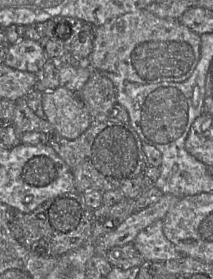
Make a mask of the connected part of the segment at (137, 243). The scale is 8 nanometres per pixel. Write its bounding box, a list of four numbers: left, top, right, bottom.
[132,220,182,261]

